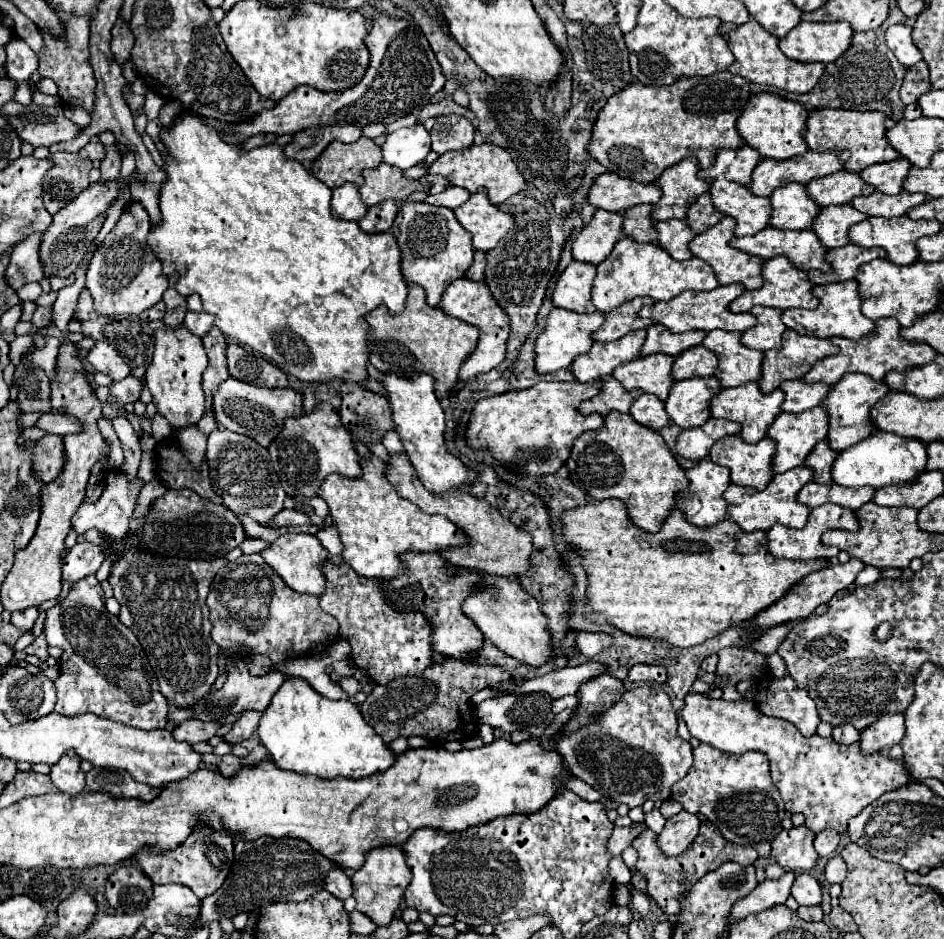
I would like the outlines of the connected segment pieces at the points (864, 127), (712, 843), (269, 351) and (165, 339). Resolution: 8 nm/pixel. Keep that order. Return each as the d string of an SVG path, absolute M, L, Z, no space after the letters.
M817 109L809 113L805 143L811 151L849 151L849 159L843 169L859 173L873 163L885 163L899 157L899 153L887 143L885 117L873 111L845 111L845 109Z
M703 821L699 827L699 833L695 837L695 841L689 845L689 849L677 857L665 857L665 853L661 853L661 849L657 849L657 835L647 829L645 833L641 833L641 837L637 837L637 841L633 841L633 847L639 853L639 861L637 861L637 871L645 875L647 879L647 895L651 899L657 901L657 905L663 909L663 913L667 915L675 915L679 905L681 905L681 897L685 895L685 891L697 881L701 879L705 873L717 869L719 865L727 863L727 861L735 861L741 865L753 865L757 861L757 853L755 849L749 849L749 845L733 845L731 841L725 841L721 837L721 833L717 831L717 827L713 827L709 821Z
M183 111L181 115L177 115L171 127L161 127L159 139L169 153L169 159L165 159L165 165L163 165L167 179L161 185L161 193L159 193L161 223L151 227L147 235L147 245L153 249L155 257L161 261L165 277L171 277L173 271L177 271L179 275L177 285L175 285L177 293L181 293L183 297L197 293L201 297L203 311L215 317L215 325L227 337L231 337L233 341L237 341L241 347L249 351L261 353L269 363L277 365L281 371L297 377L299 381L325 383L325 381L341 379L341 381L359 383L367 379L365 365L369 361L369 353L365 353L365 333L369 331L369 327L365 325L365 315L377 309L379 305L387 305L391 313L401 313L405 309L405 299L407 299L407 283L401 273L401 265L399 265L401 253L399 253L395 235L393 233L379 233L379 235L363 233L355 221L333 219L329 211L331 189L319 179L315 179L299 161L287 159L281 145L273 143L273 145L265 145L265 147L257 147L247 153L241 153L241 143L227 143L215 127L207 125L201 117L197 117L191 111Z
M157 329L155 331L155 353L153 363L147 369L145 381L151 389L157 413L163 415L173 429L185 429L197 425L205 413L205 393L201 387L201 373L207 367L205 349L199 337L193 337L189 329Z

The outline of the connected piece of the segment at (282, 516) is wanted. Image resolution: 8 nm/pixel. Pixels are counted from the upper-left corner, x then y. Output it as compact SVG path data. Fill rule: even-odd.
M283 509L275 519L269 521L271 529L289 527L289 525L309 525L309 517L305 513L295 511L295 509Z

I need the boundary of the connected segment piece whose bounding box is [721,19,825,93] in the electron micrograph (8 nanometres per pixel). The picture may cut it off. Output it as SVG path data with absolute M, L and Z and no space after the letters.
M755 19L747 21L745 25L723 23L721 25L721 37L727 41L729 49L735 55L735 61L729 67L729 71L745 77L751 83L771 85L771 87L791 91L791 93L807 93L809 89L813 89L813 85L817 85L817 81L825 69L823 63L799 63L799 61L785 57L777 45L779 39L773 37L771 33L767 33Z

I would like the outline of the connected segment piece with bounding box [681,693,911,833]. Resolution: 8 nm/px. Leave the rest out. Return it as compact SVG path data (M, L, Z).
M689 693L681 717L687 723L691 737L719 751L765 753L771 765L771 781L779 789L785 809L789 809L789 813L803 813L805 825L813 833L819 833L821 829L845 833L851 817L859 815L883 793L911 781L911 773L903 759L891 759L883 753L863 755L859 741L841 745L833 737L819 737L817 733L813 737L803 737L789 721L763 715L757 705L747 699L723 701Z

